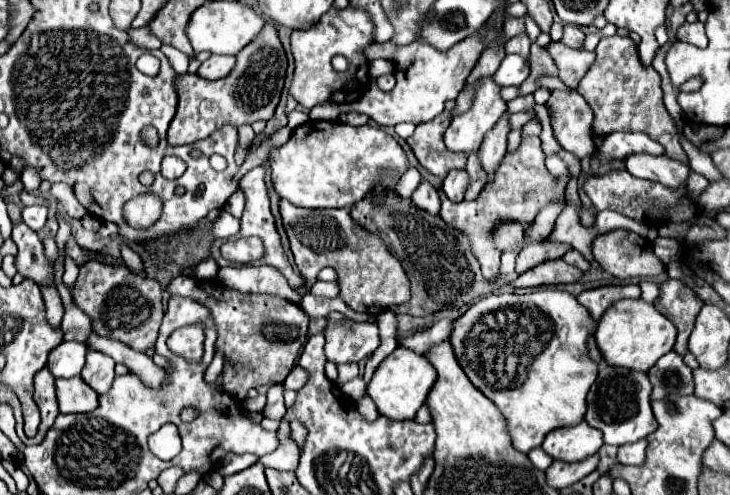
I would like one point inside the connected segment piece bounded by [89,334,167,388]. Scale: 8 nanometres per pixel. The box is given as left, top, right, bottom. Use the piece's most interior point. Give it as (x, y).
(140, 364)

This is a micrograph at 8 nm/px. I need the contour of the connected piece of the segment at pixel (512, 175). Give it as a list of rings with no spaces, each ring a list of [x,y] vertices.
[[[531,136],[523,138],[521,146],[513,154],[507,154],[501,160],[495,180],[481,190],[477,200],[453,204],[441,192],[441,218],[445,220],[445,224],[463,232],[463,236],[471,240],[471,252],[475,252],[483,276],[491,278],[499,272],[499,258],[501,258],[501,252],[493,246],[493,242],[489,242],[489,234],[493,232],[497,222],[499,220],[519,220],[523,224],[531,222],[541,208],[545,208],[551,200],[563,194],[565,194],[565,184],[557,184],[545,168],[545,154],[541,150],[539,136]]]

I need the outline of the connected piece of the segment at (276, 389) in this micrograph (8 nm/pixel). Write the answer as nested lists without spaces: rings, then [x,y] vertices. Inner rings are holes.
[[[275,384],[267,392],[267,406],[263,410],[265,418],[281,420],[285,416],[285,404],[283,404],[283,384]]]

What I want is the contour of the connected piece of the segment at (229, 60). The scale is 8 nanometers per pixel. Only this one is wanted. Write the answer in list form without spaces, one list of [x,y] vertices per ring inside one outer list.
[[[211,56],[199,66],[197,74],[203,76],[205,80],[219,80],[225,78],[233,66],[235,66],[235,56]]]

